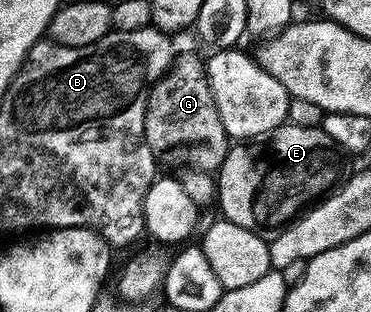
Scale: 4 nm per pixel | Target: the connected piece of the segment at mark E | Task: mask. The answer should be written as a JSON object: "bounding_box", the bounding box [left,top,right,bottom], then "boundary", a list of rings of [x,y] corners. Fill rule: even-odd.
{"bounding_box":[215,123,347,239],"boundary":[[[286,123],[266,133],[263,139],[249,144],[234,144],[215,174],[215,197],[219,205],[221,201],[220,216],[239,227],[247,227],[260,237],[272,239],[282,229],[298,221],[304,213],[320,205],[330,193],[341,188],[347,177],[345,160],[346,154],[321,127],[312,129]]]}

